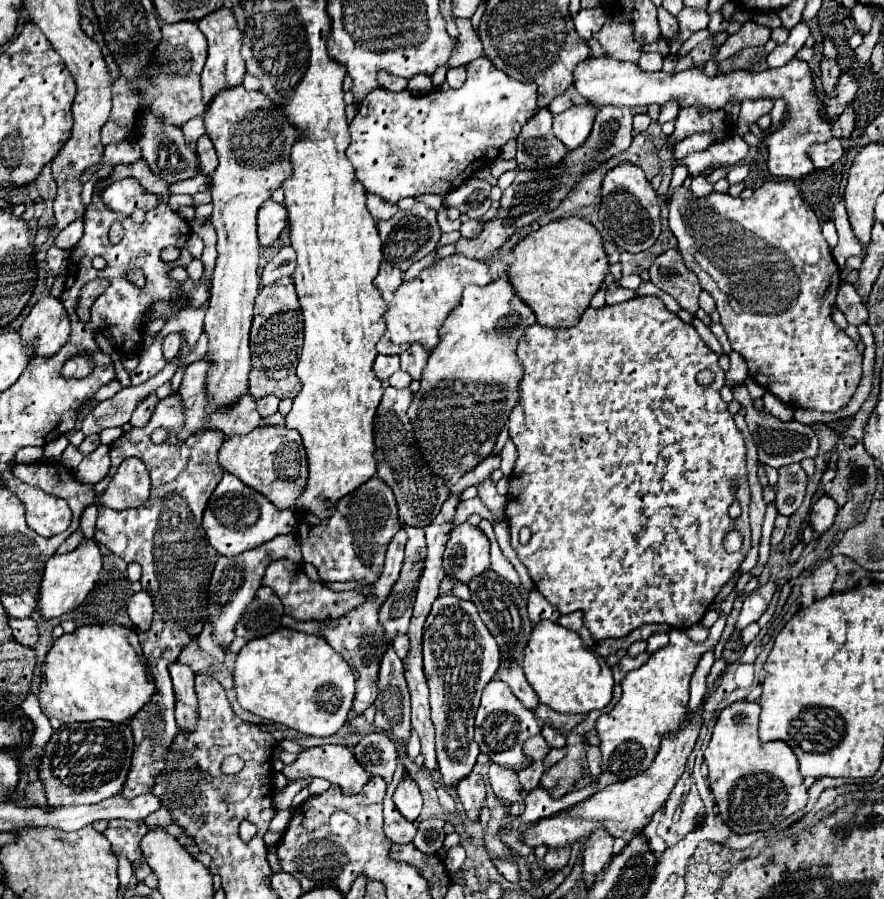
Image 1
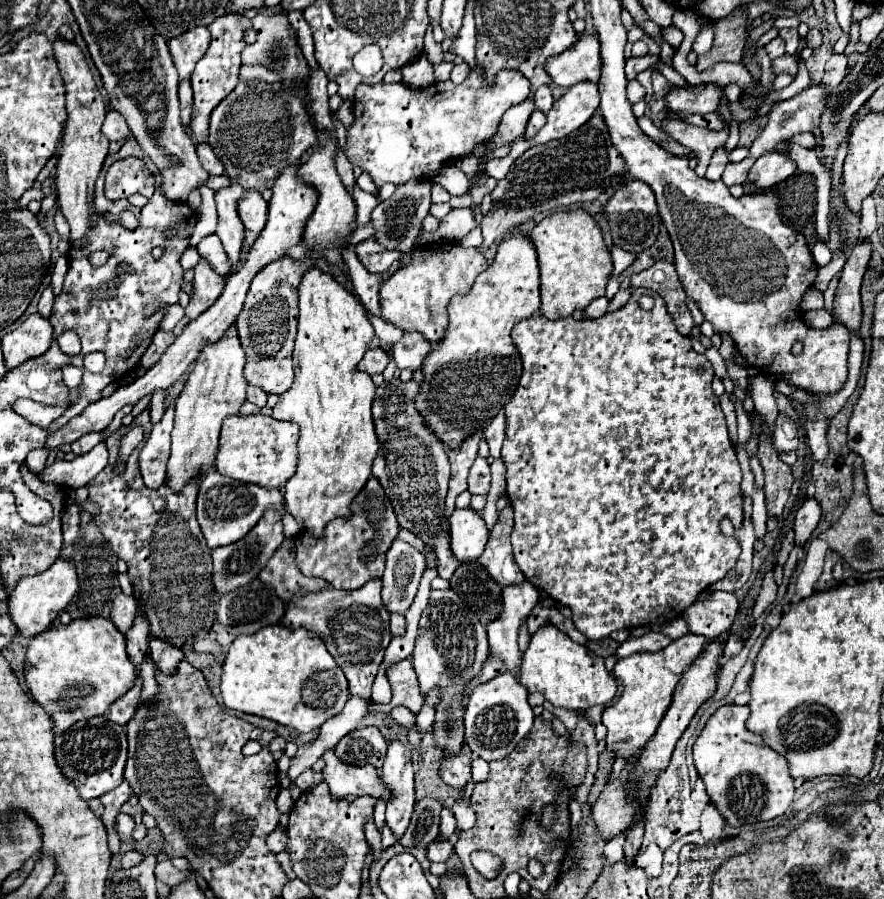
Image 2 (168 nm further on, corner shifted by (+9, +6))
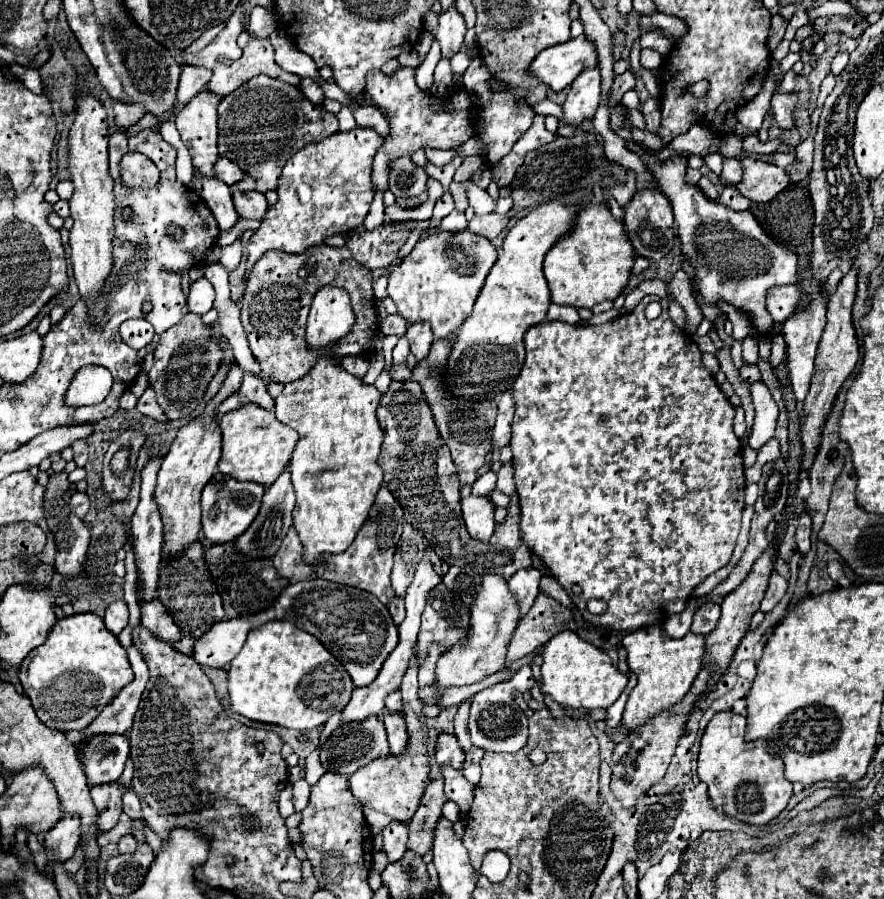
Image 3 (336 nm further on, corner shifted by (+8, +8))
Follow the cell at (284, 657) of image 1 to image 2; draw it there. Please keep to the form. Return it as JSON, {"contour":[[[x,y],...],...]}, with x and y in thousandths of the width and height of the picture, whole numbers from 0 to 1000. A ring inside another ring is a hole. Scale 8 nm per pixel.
{"contour":[[[303,695],[285,706],[269,706],[256,729],[249,760],[258,789],[294,795],[337,815],[351,815],[385,793],[394,780],[391,753],[367,713],[348,700]]]}

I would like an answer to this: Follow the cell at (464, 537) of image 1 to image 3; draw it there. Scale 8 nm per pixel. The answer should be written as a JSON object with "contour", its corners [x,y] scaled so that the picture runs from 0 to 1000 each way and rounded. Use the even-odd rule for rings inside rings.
{"contour":[[[531,551],[524,553],[521,560],[524,560],[524,577],[533,597],[551,602],[560,588],[560,575],[558,575],[560,562],[555,560],[555,555]]]}

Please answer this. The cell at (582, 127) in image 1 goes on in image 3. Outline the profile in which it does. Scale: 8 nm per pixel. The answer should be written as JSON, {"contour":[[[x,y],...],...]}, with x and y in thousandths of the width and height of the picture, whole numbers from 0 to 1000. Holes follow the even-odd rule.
{"contour":[[[664,75],[646,92],[641,112],[637,115],[639,135],[644,139],[655,139],[660,132],[671,130],[678,119],[680,108],[680,81],[678,75]]]}

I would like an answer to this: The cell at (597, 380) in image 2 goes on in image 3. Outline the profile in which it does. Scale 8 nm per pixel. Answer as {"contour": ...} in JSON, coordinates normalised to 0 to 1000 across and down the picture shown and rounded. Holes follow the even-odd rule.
{"contour":[[[732,328],[714,346],[714,350],[702,350],[696,357],[682,362],[644,362],[644,359],[610,359],[594,370],[596,399],[583,424],[580,442],[585,448],[580,466],[580,517],[583,517],[583,539],[589,557],[589,600],[610,617],[626,642],[639,653],[650,675],[660,682],[662,691],[671,695],[693,697],[702,702],[718,702],[734,697],[739,693],[750,693],[755,686],[775,677],[784,655],[798,646],[804,637],[820,631],[829,617],[829,608],[838,586],[838,568],[843,562],[843,528],[840,528],[840,508],[838,491],[829,482],[831,453],[811,430],[809,419],[795,408],[793,390],[782,373],[768,368],[757,353],[757,335],[745,333],[743,328]],[[734,337],[748,337],[750,348],[734,357],[730,355],[730,341]],[[666,666],[682,666],[687,680],[671,684],[664,677]]]}

